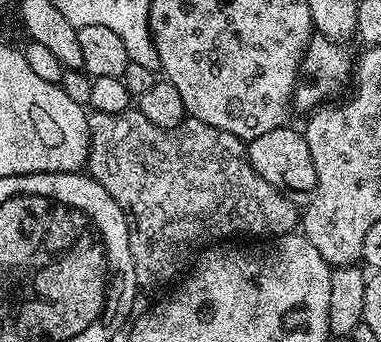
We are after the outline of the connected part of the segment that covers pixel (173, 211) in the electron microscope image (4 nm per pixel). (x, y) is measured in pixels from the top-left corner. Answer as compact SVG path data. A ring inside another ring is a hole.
M128 109L121 113L101 113L100 111L91 111L87 117L87 131L91 134L89 149L87 150L86 170L91 178L95 179L117 201L117 205L123 210L130 223L129 249L133 257L133 269L135 270L135 281L140 288L159 287L162 283L167 283L183 267L183 262L187 258L190 260L196 253L218 244L220 241L231 241L234 235L271 235L267 237L278 237L281 235L290 235L300 226L301 211L295 208L290 198L284 195L265 177L261 177L253 169L251 158L247 156L248 144L242 139L238 139L233 133L225 133L225 129L217 129L213 125L205 125L205 121L184 119L181 125L173 129L161 129L161 125L153 125L153 121L148 121L137 109Z

